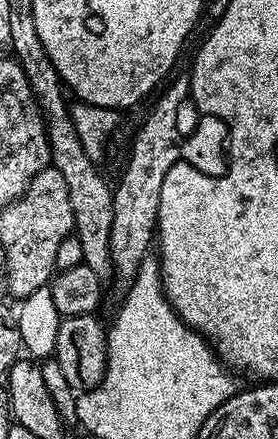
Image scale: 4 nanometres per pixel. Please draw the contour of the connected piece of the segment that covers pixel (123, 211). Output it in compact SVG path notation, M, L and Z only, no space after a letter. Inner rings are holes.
M190 77L174 78L162 87L150 103L151 111L144 116L143 123L131 142L123 175L120 176L119 183L116 181L113 186L113 228L109 232L109 256L112 275L116 279L119 277L123 284L129 284L135 279L141 264L149 257L150 250L147 249L150 246L152 249L159 224L161 183L169 168L181 161L180 147L195 131L201 117L191 95Z

